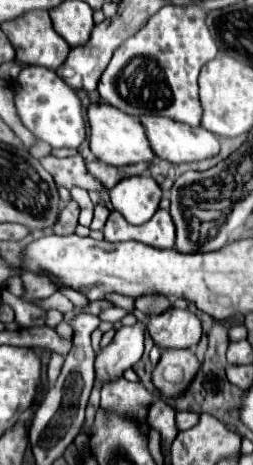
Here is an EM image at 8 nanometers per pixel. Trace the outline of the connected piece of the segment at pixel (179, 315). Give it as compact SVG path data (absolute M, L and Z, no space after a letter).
M134 309L132 312L137 319L145 321L149 335L153 337L155 345L165 349L191 349L201 339L201 321L191 313L183 309L169 309L161 315L147 317L141 311Z

